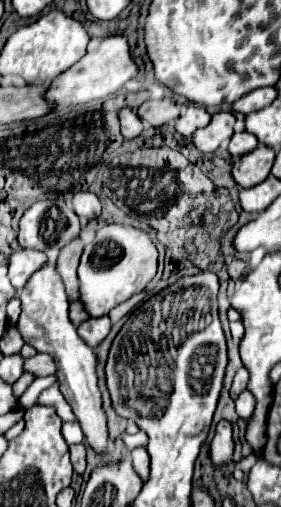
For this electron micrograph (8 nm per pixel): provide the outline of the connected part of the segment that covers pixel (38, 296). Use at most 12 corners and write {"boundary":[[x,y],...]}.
{"boundary":[[47,260],[23,286],[17,326],[57,360],[61,394],[89,446],[111,442],[95,354],[69,320]]}

